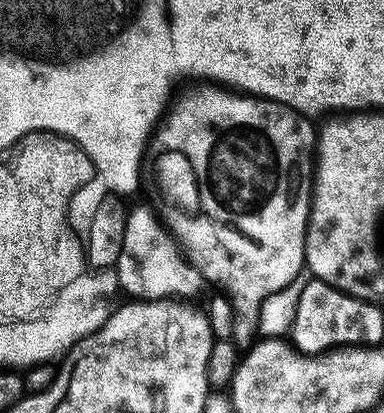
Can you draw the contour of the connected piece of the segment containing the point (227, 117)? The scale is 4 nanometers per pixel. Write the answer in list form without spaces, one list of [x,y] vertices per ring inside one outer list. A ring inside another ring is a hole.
[[[212,84],[200,89],[204,90],[196,90],[193,94],[186,95],[176,108],[174,106],[163,121],[162,127],[155,133],[156,190],[160,193],[160,202],[164,205],[163,213],[166,215],[167,223],[181,240],[192,262],[203,272],[205,283],[212,285],[213,282],[218,286],[216,288],[230,297],[232,307],[235,309],[235,330],[232,333],[231,341],[244,348],[257,337],[259,314],[264,298],[270,296],[271,293],[278,292],[279,289],[286,288],[294,280],[294,276],[300,270],[305,269],[304,245],[308,231],[308,216],[312,211],[314,155],[318,145],[318,130],[315,125],[312,127],[313,119],[309,115],[291,110],[289,106],[283,106],[281,102],[272,102],[268,98],[253,98],[251,94],[233,92],[228,88],[217,88]]]

